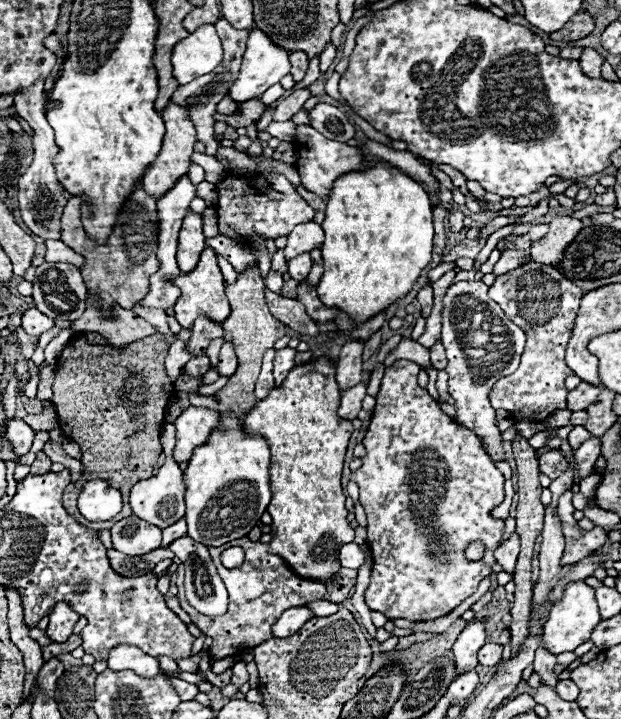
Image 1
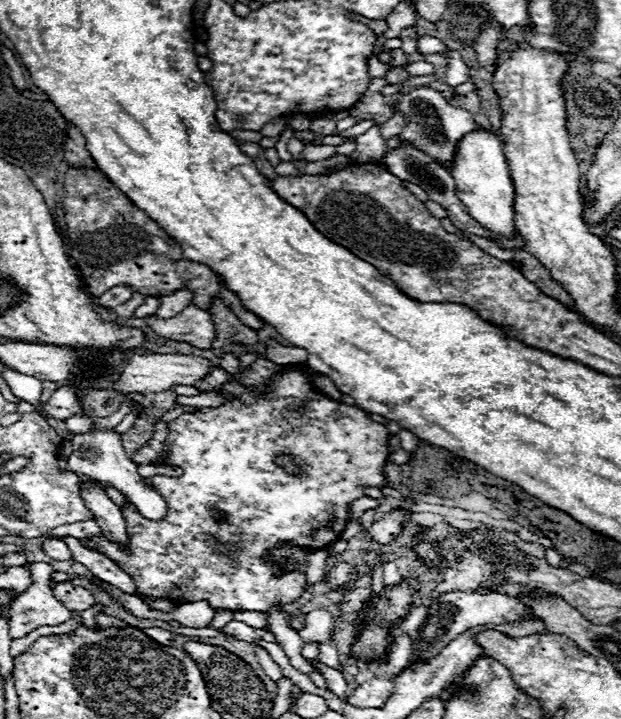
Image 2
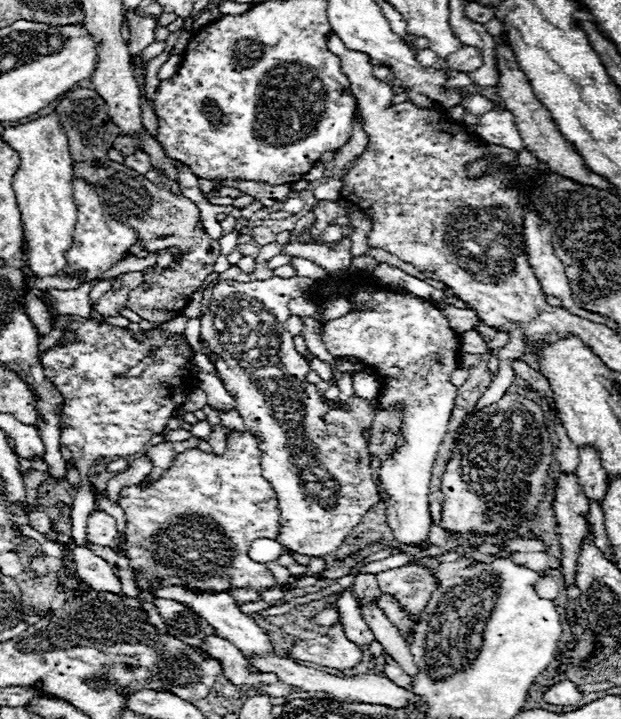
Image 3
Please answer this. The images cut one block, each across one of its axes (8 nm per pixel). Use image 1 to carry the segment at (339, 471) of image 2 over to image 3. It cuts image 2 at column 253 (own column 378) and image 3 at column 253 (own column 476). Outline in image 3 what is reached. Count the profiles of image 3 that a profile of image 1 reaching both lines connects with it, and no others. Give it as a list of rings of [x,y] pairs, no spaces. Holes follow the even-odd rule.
[[[248,432],[234,434],[224,456],[206,454],[196,448],[184,450],[174,458],[170,470],[166,470],[150,488],[142,488],[140,484],[124,488],[120,492],[120,506],[126,514],[128,558],[138,588],[150,592],[150,580],[156,576],[162,578],[164,586],[168,586],[168,582],[192,582],[196,590],[230,590],[232,586],[250,586],[264,592],[276,584],[270,568],[248,556],[252,540],[276,540],[280,532],[278,498],[270,482],[262,476],[260,450],[256,438]]]

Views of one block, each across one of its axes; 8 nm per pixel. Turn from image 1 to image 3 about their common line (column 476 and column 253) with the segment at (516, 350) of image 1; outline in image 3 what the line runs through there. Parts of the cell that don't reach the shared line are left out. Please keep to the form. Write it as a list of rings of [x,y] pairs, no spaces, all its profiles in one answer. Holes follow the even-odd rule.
[[[272,276],[268,280],[252,282],[224,280],[214,286],[210,312],[202,316],[200,336],[204,342],[208,342],[208,348],[216,356],[216,370],[224,382],[224,388],[234,396],[246,430],[256,436],[258,450],[262,452],[262,474],[268,478],[272,488],[276,488],[280,502],[280,536],[276,540],[298,554],[328,556],[344,542],[348,532],[362,520],[362,516],[382,500],[378,484],[372,476],[372,460],[366,450],[366,440],[362,436],[364,428],[370,428],[370,422],[378,414],[380,406],[378,402],[376,406],[370,406],[368,400],[354,394],[346,402],[336,402],[336,408],[330,408],[326,402],[322,402],[318,388],[306,382],[306,372],[310,366],[294,348],[286,320],[290,316],[288,302],[300,296],[308,298],[316,286],[316,280],[300,276]],[[224,328],[230,332],[226,334],[226,344],[220,340],[220,332]]]

